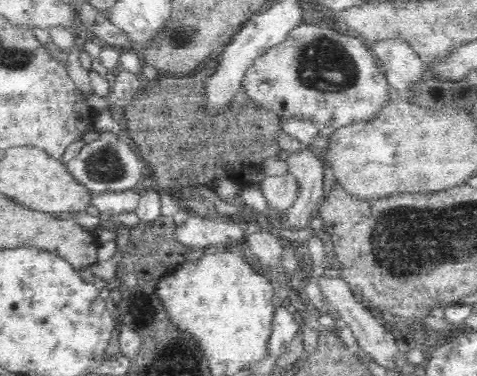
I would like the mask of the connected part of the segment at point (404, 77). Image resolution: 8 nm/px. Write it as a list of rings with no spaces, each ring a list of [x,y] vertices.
[[[403,38],[376,40],[369,47],[381,68],[386,70],[389,86],[398,88],[411,100],[410,84],[426,78],[426,66],[419,54]]]

